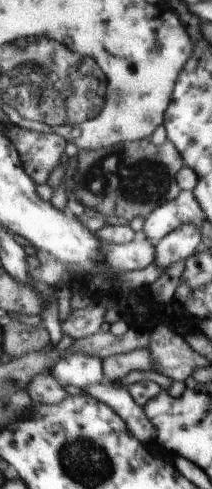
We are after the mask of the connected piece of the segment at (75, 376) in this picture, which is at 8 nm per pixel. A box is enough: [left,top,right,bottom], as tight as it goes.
[51,352,104,389]

